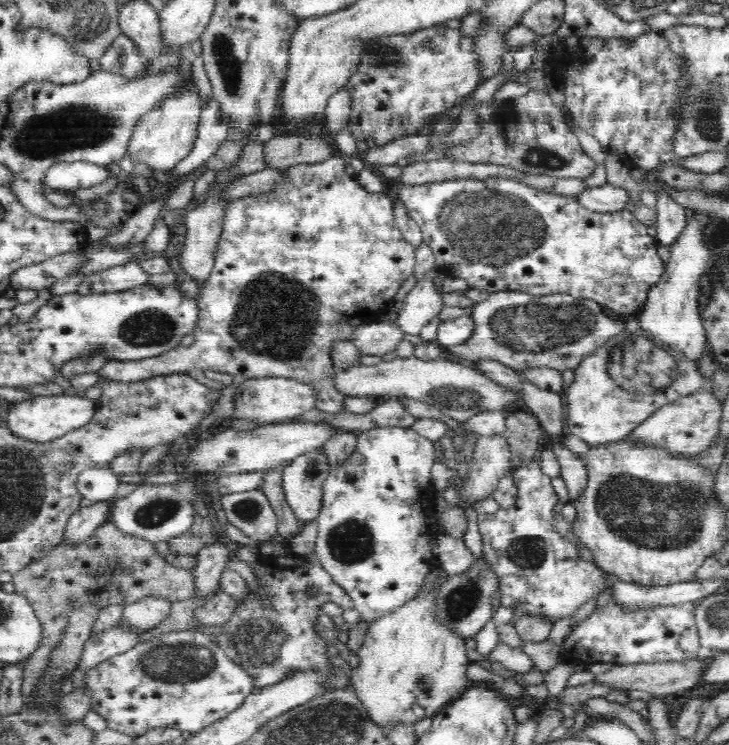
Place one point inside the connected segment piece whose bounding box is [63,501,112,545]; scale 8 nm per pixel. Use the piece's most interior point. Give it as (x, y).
(83, 523)

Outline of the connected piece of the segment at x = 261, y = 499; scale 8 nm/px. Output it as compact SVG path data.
M260 489L221 495L219 502L228 522L251 539L262 544L279 538L277 516Z

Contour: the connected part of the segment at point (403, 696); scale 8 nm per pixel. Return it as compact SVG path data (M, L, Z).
M440 565L433 569L424 578L424 588L404 606L368 624L364 644L358 650L359 665L350 671L349 681L352 682L358 700L364 705L370 720L377 728L394 728L396 725L414 724L422 718L430 718L446 705L458 700L474 685L474 682L466 677L466 670L471 663L466 657L464 640L448 630L435 616L435 600L444 582L439 578L442 570Z

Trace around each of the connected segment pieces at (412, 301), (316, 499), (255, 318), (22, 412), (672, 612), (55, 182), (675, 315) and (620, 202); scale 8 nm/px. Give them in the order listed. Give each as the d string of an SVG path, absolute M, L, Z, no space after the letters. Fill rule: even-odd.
M437 270L425 274L408 292L401 314L395 321L405 334L419 336L422 328L438 317L444 308L443 295L438 293L434 285L436 275Z
M318 447L293 458L280 469L286 500L301 524L314 521L319 515L324 482L331 468L323 447Z
M334 155L324 162L316 164L298 164L280 171L280 184L276 190L266 194L250 195L231 199L224 208L224 222L222 234L215 249L215 263L209 278L198 291L197 302L200 306L199 325L195 329L195 342L188 347L180 346L172 352L165 353L161 357L146 358L144 361L106 362L97 372L103 381L120 381L125 384L132 382L148 381L154 377L163 377L178 372L199 375L206 369L216 372L232 374L238 379L284 377L296 379L298 382L311 383L318 392L318 401L315 409L329 414L341 414L346 412L344 405L346 397L342 388L338 385L337 369L334 367L331 356L333 343L337 341L352 341L355 337L354 330L363 325L381 321L384 312L392 308L392 300L400 291L404 282L413 276L415 267L415 248L404 240L403 234L395 223L394 203L388 195L368 193L354 179L346 174L349 161L342 156Z
M74 391L56 394L56 396L35 395L34 398L23 400L14 405L8 412L6 420L9 432L21 440L40 445L55 441L71 431L82 428L92 421L98 408L98 403L94 403L86 396L78 396L78 393Z
M612 596L610 604L606 604L603 609L594 608L594 612L592 612L588 618L572 628L569 635L566 636L564 644L562 644L562 652L560 652L561 662L566 662L568 664L582 663L585 665L594 664L596 662L610 662L610 664L622 666L622 664L640 664L640 662L652 664L652 662L684 662L684 660L690 660L690 658L694 658L694 656L703 653L695 625L694 608L695 604L688 602L688 604L684 603L680 604L680 606L652 606L652 608L646 606L646 608L640 608L640 610L635 610L635 608L632 608L632 610L625 610L623 606L616 604L613 601Z
M60 161L45 172L44 187L70 193L76 188L88 188L112 177L105 165L86 161Z
M689 212L688 224L682 232L682 236L669 247L670 258L666 262L667 271L660 278L660 281L654 286L648 293L647 302L644 309L638 316L640 321L639 330L637 330L633 339L643 335L644 338L651 339L652 342L659 347L660 350L669 352L674 357L684 357L686 361L692 363L698 362L700 358L704 358L706 354L711 356L711 351L706 350L708 344L706 344L706 332L704 329L704 321L702 321L701 308L699 306L699 291L700 291L700 279L701 276L706 273L706 264L708 264L708 258L710 258L711 250L703 242L701 234L705 229L705 226L709 223L712 217L707 212Z
M608 182L602 184L602 186L587 188L584 192L580 192L578 196L574 197L578 198L584 207L604 213L624 210L630 204L630 196L626 189L613 186Z

